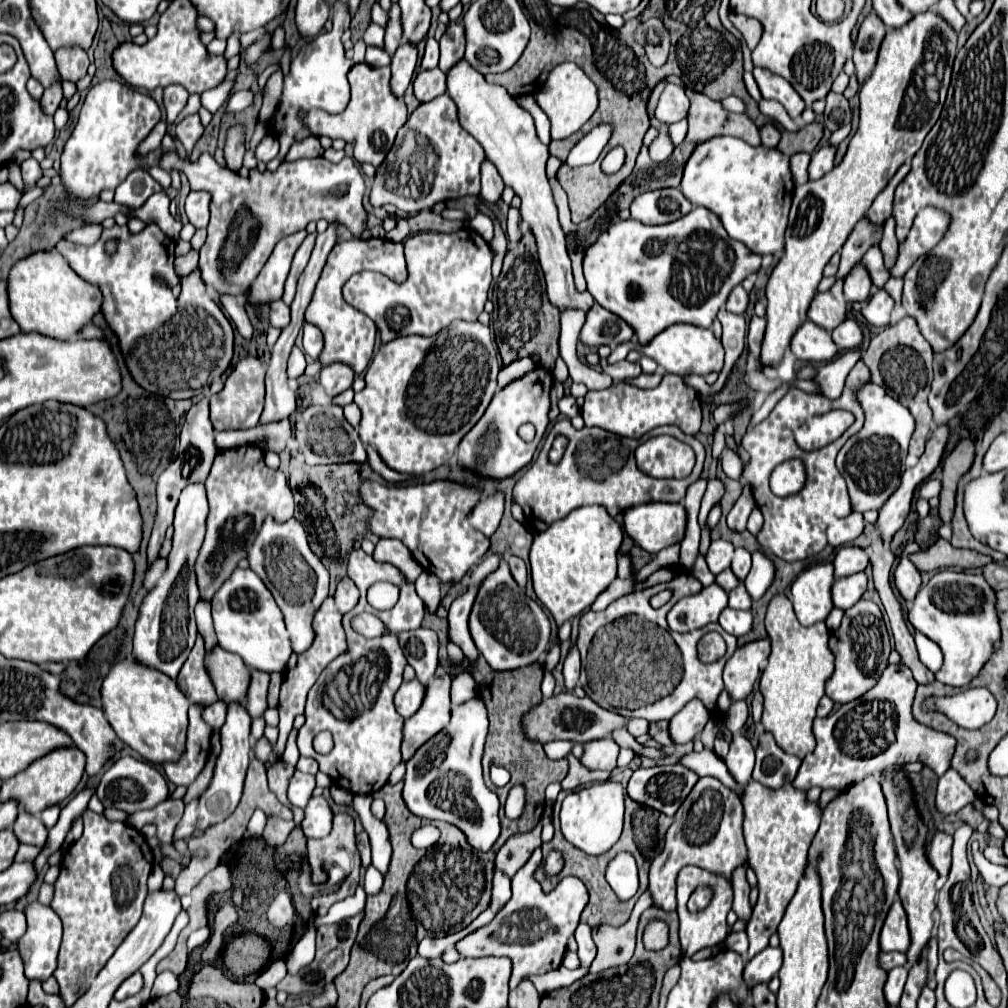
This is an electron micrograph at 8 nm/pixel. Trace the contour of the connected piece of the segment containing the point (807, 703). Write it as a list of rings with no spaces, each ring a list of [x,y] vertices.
[[[776,595],[768,605],[766,631],[772,641],[772,653],[760,677],[760,693],[764,695],[762,723],[786,753],[804,759],[806,753],[814,749],[812,721],[824,695],[824,683],[834,669],[834,657],[828,649],[828,627],[824,623],[802,627],[790,599]]]

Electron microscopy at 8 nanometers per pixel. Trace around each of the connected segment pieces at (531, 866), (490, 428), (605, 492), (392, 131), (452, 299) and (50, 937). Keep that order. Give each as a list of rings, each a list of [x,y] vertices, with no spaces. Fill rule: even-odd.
[[[536,849],[528,863],[514,875],[512,899],[494,917],[494,921],[456,943],[456,949],[462,957],[510,957],[514,965],[510,989],[514,989],[522,979],[530,975],[542,975],[552,969],[558,969],[562,965],[562,955],[566,951],[568,937],[570,933],[574,935],[578,925],[578,917],[574,911],[570,911],[570,907],[566,909],[566,913],[562,913],[562,897],[566,883],[560,883],[554,891],[544,893],[540,883],[534,879],[534,871],[538,869],[538,865],[542,865],[540,849]]]
[[[536,365],[524,377],[514,379],[506,387],[502,387],[494,399],[490,401],[482,419],[474,425],[472,431],[466,433],[458,447],[458,467],[470,469],[486,479],[506,479],[526,467],[536,447],[548,427],[548,411],[550,411],[550,389],[554,385],[554,377],[542,365]],[[522,423],[534,423],[536,437],[532,443],[526,443],[518,437],[518,427]]]
[[[562,419],[552,425],[534,465],[530,465],[530,469],[526,469],[526,473],[518,479],[512,501],[524,509],[526,523],[536,531],[544,531],[548,525],[564,519],[568,513],[572,513],[574,509],[578,509],[582,505],[604,505],[612,517],[618,517],[622,511],[626,511],[634,505],[652,503],[652,501],[666,501],[666,503],[682,501],[686,487],[700,477],[702,463],[704,463],[702,443],[696,437],[684,437],[684,433],[680,433],[680,429],[672,429],[670,425],[652,429],[652,433],[647,433],[636,441],[636,439],[614,435],[600,427],[574,429],[568,419]],[[558,435],[564,435],[568,439],[568,447],[566,447],[562,461],[558,465],[550,465],[548,451],[552,447],[554,437],[558,437]],[[658,435],[672,435],[678,441],[688,443],[694,449],[696,467],[686,479],[654,479],[636,467],[634,449],[640,443]]]
[[[366,63],[354,65],[348,73],[348,81],[352,87],[352,97],[348,107],[342,113],[326,113],[322,109],[310,109],[302,111],[300,117],[304,121],[304,127],[314,135],[314,137],[330,137],[330,139],[344,139],[354,143],[354,159],[358,163],[372,163],[378,167],[384,159],[386,153],[390,151],[394,137],[398,129],[408,121],[408,111],[406,103],[396,97],[390,89],[390,67],[370,67]]]
[[[470,225],[462,227],[458,233],[452,233],[452,235],[434,233],[434,231],[414,233],[404,239],[404,255],[406,255],[406,265],[408,265],[408,279],[404,283],[398,285],[390,281],[388,277],[382,277],[380,273],[364,271],[364,273],[352,275],[348,283],[344,285],[344,299],[358,311],[366,313],[376,323],[382,343],[388,343],[404,335],[432,337],[456,319],[462,319],[462,321],[478,319],[488,299],[488,289],[492,283],[492,273],[490,273],[492,251],[488,243]]]
[[[32,903],[26,907],[28,933],[18,941],[18,951],[24,959],[26,979],[46,981],[54,975],[58,965],[58,951],[62,943],[62,921],[52,907]]]

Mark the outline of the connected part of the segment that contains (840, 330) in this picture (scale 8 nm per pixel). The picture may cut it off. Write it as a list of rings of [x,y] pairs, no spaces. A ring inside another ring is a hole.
[[[848,319],[844,323],[840,323],[834,331],[832,331],[832,339],[836,341],[836,345],[842,349],[842,351],[852,351],[852,349],[858,349],[864,341],[864,333],[862,333],[862,327],[858,325],[856,319]]]

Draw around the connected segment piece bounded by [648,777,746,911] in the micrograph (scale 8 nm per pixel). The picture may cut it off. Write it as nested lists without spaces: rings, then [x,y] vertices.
[[[702,777],[692,793],[686,797],[684,805],[674,815],[674,823],[666,833],[664,853],[656,857],[650,865],[650,885],[648,891],[652,895],[652,905],[664,911],[676,909],[676,877],[678,871],[686,865],[696,865],[702,869],[712,869],[714,873],[722,873],[730,879],[732,869],[746,861],[746,843],[742,835],[744,807],[742,801],[730,789],[724,789],[720,781],[712,777]]]

